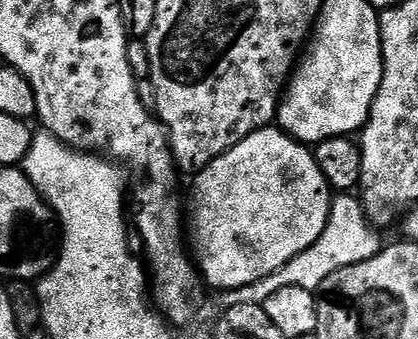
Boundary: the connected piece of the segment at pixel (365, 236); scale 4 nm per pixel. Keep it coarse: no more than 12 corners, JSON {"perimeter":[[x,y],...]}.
{"perimeter":[[333,196],[324,233],[226,307],[265,304],[281,287],[317,292],[382,250],[361,198]]}

